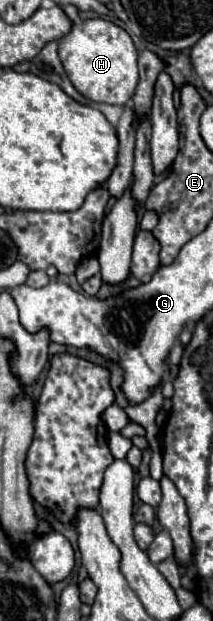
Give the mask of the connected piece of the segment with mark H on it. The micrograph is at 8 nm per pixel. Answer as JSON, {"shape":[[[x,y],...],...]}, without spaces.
{"shape":[[[86,19],[60,39],[58,53],[68,79],[86,99],[108,105],[126,105],[132,99],[138,85],[138,51],[122,27],[106,19]]]}

